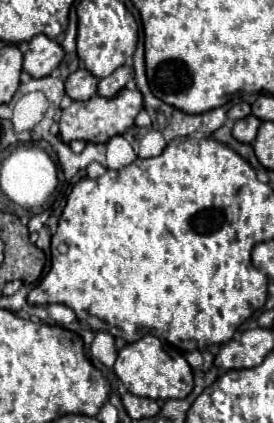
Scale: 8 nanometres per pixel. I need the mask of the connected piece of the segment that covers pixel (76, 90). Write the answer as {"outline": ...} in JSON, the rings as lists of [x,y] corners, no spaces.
{"outline":[[[77,69],[69,75],[65,83],[65,91],[75,101],[87,101],[97,93],[97,79],[87,69]]]}

